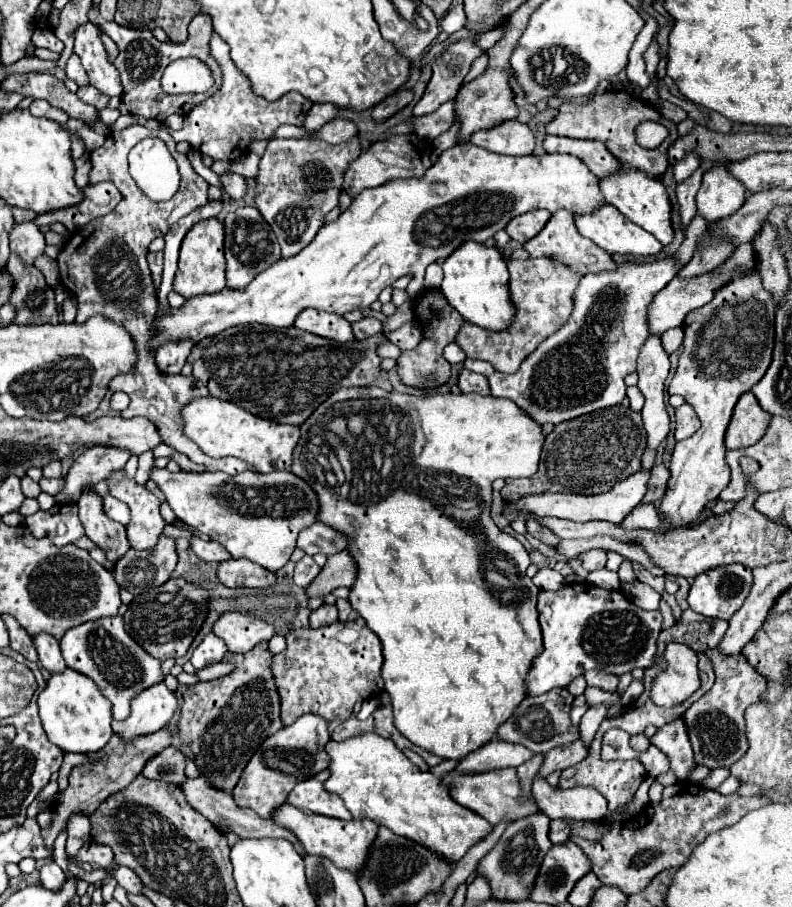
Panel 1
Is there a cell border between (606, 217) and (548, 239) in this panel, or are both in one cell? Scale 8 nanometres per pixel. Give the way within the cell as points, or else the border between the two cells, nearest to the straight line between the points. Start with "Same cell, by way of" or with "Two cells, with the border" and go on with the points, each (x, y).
Two cells, with the border (574, 216), (578, 231), (584, 237), (594, 241), (599, 248), (604, 249), (610, 255)

